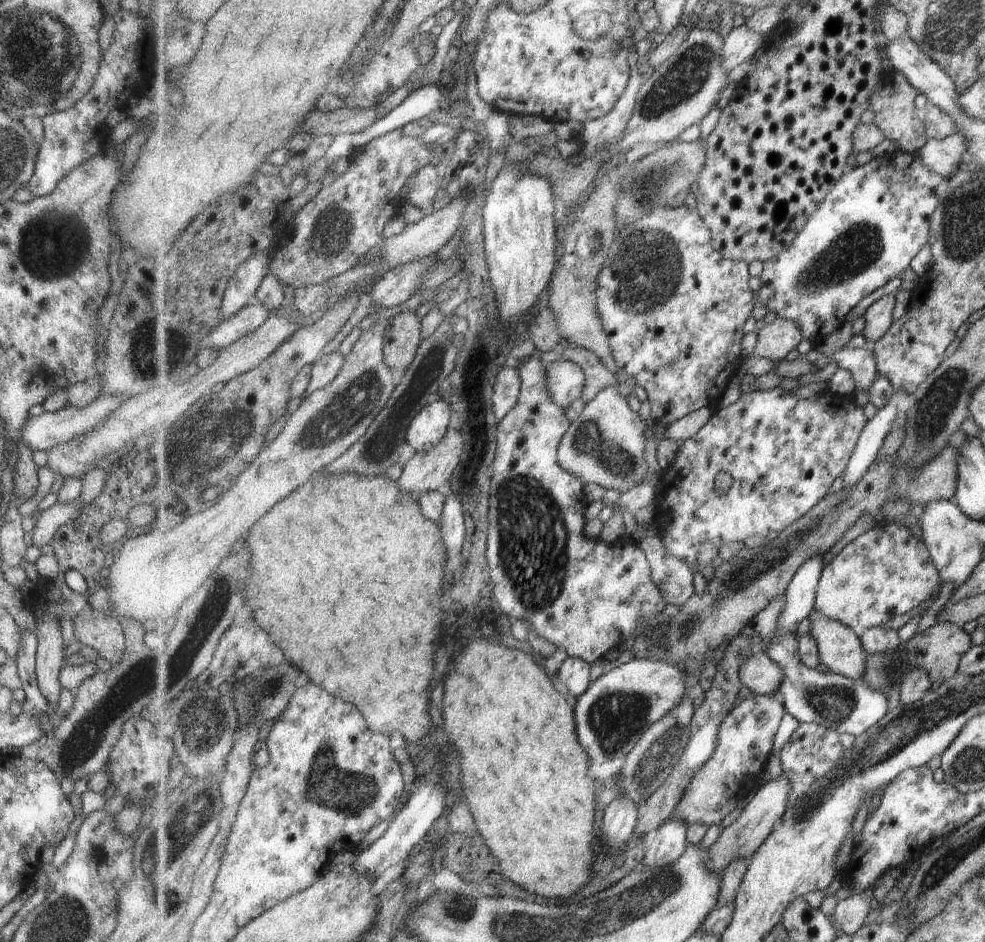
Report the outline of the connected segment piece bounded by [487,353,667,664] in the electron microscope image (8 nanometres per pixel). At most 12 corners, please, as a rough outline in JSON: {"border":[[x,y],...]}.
{"border":[[534,353],[498,422],[503,612],[593,664],[667,608],[637,541],[587,540]]}

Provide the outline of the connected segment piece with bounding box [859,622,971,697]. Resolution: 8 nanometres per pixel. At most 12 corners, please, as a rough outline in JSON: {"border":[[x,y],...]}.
{"border":[[937,622],[895,650],[869,654],[859,680],[888,697],[903,677],[947,682],[969,636]]}

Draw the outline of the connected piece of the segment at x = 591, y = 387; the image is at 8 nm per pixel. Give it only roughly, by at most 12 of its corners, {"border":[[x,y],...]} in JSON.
{"border":[[571,345],[558,352],[561,360],[583,370],[585,406],[602,390],[617,387],[620,376],[607,370],[586,348]]}

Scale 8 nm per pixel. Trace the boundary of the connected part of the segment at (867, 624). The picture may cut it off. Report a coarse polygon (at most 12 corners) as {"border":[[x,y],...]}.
{"border":[[879,523],[823,569],[816,609],[861,636],[941,584],[923,540]]}

